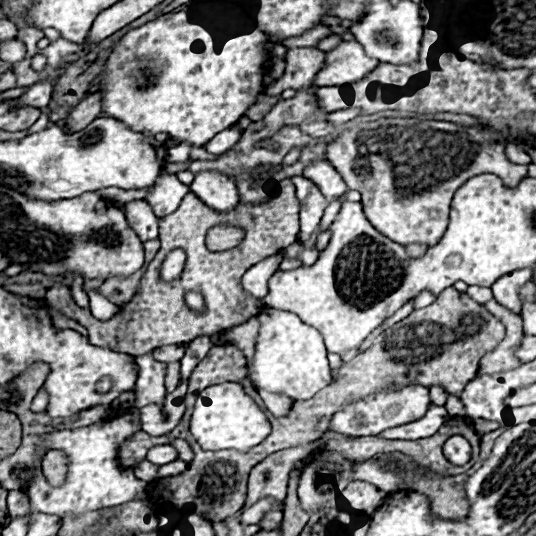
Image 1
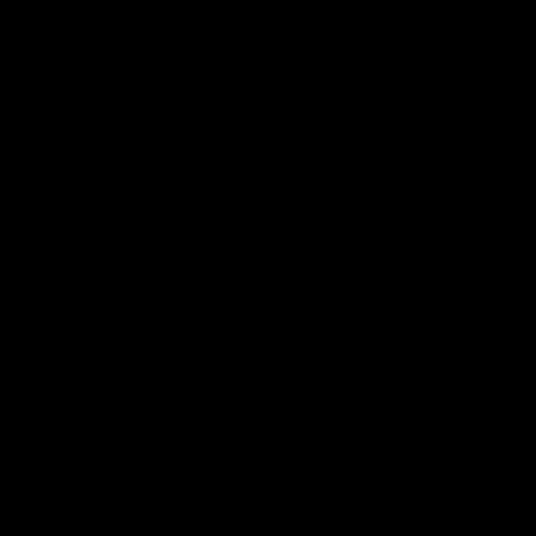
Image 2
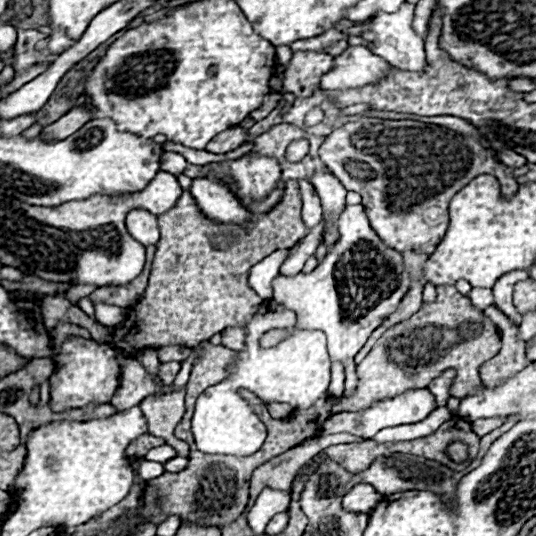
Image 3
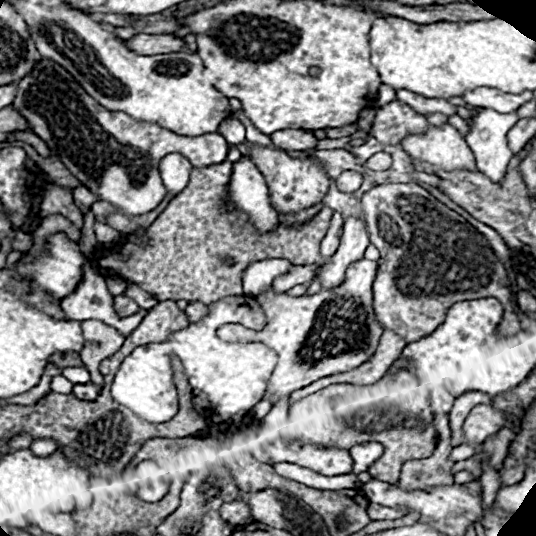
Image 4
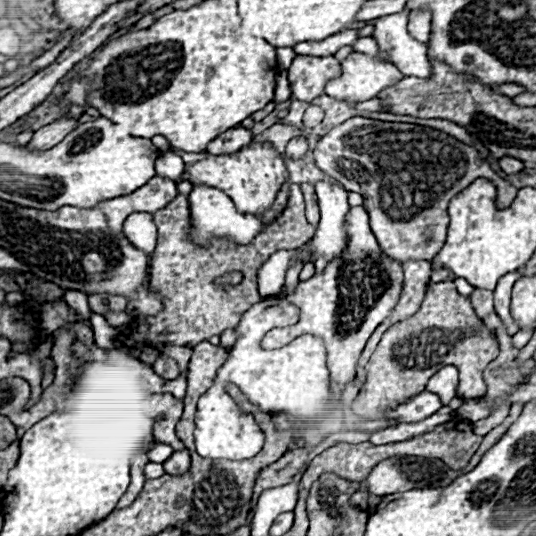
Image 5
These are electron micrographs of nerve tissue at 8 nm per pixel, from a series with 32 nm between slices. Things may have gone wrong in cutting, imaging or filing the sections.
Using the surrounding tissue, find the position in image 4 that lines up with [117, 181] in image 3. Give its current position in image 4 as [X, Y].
[177, 118]

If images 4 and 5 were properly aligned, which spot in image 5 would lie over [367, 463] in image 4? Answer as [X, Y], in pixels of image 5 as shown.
[449, 390]

